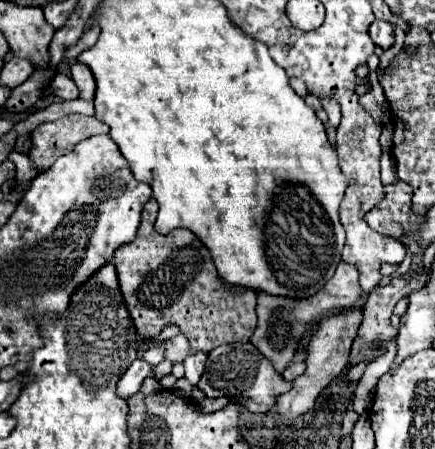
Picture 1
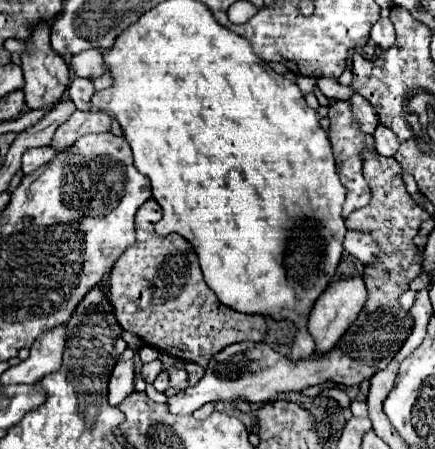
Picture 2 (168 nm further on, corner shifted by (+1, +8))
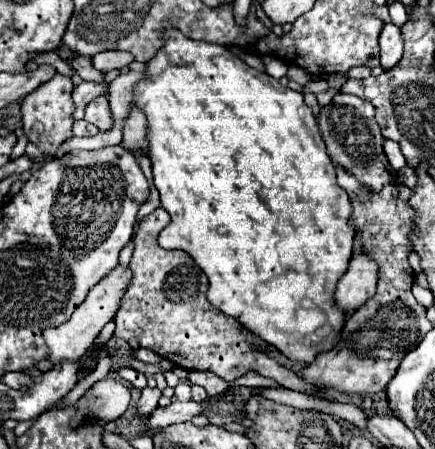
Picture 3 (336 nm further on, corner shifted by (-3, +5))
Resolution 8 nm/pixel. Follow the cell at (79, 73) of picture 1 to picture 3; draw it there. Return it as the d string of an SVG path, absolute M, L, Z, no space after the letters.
M102 51L102 53L96 53L92 57L92 63L98 71L102 73L108 73L108 71L114 71L114 69L126 69L130 63L132 63L132 55L128 55L128 51Z

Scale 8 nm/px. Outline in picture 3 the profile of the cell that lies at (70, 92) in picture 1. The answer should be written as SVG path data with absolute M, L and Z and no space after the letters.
M96 97L86 105L86 115L84 119L92 125L96 125L100 131L110 131L112 129L112 113L108 107L108 97Z

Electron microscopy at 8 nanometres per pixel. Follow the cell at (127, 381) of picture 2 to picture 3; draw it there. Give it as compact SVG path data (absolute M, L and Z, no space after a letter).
M106 377L90 387L80 399L80 411L84 415L92 415L92 419L100 419L100 423L108 423L118 419L130 403L130 387L116 377Z

